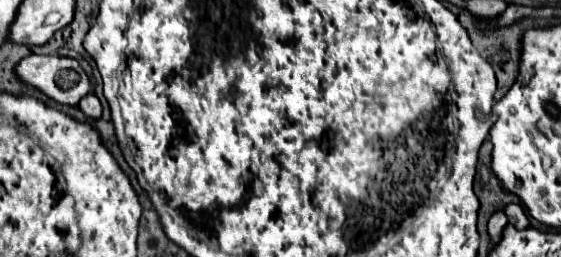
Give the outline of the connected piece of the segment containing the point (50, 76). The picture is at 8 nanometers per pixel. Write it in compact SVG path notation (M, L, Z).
M30 54L18 64L16 74L48 98L68 106L76 106L90 92L90 78L74 58Z

